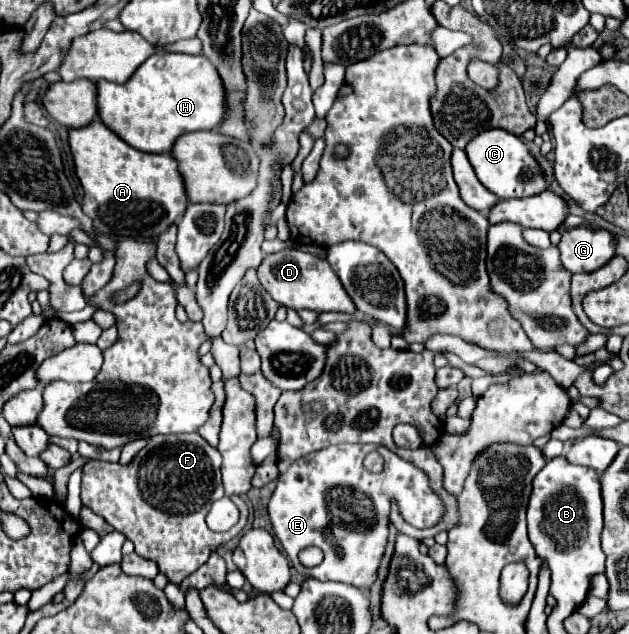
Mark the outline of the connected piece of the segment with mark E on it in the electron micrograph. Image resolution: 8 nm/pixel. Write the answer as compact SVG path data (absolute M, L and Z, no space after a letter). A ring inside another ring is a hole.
M337 444L303 456L279 476L269 500L269 518L299 574L367 588L375 580L387 544L391 502L397 502L401 516L419 529L436 525L445 514L445 504L433 492L429 476L415 464L399 458L381 444ZM371 450L381 452L385 458L385 468L379 474L367 472L363 466L363 458ZM305 546L323 550L325 558L319 566L305 568L299 562L297 552Z

